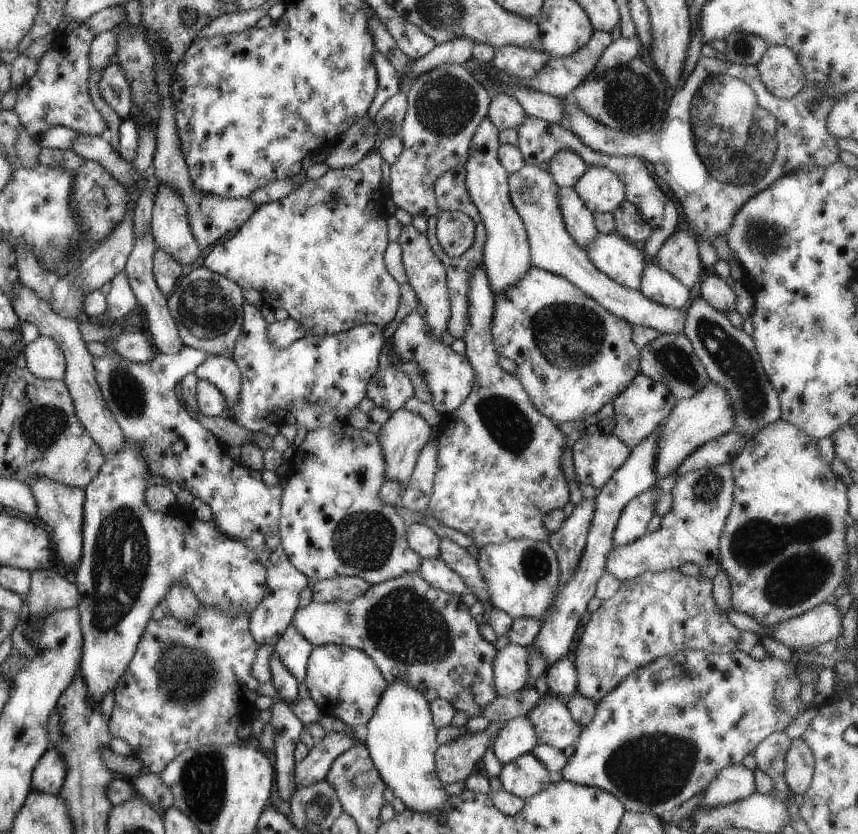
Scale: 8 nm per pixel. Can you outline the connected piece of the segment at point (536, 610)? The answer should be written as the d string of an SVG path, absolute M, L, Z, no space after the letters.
M509 538L497 544L487 544L478 547L478 558L475 559L485 588L489 590L490 604L509 614L512 619L517 618L535 618L541 621L541 616L549 607L549 602L553 598L553 590L557 590L557 576L559 576L559 567L557 557L548 542L539 542L539 540L529 540L529 538Z

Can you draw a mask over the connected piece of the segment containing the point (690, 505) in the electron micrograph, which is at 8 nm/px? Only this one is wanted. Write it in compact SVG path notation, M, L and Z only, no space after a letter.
M730 464L695 469L683 476L675 476L674 481L670 489L672 504L661 516L659 526L645 532L631 544L615 546L607 554L605 571L613 574L617 580L632 579L647 571L678 570L686 563L699 568L718 564L718 538L732 504L734 482Z

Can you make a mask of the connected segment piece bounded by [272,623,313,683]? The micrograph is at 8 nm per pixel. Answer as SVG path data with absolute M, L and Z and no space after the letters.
M289 623L272 647L279 656L281 664L293 674L293 678L298 683L304 680L307 657L313 646L293 628L292 623Z

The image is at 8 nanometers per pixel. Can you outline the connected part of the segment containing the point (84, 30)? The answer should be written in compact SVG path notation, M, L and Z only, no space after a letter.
M79 23L67 36L57 35L41 55L37 72L16 89L16 101L10 107L29 138L37 140L45 130L57 125L88 135L100 135L107 130L107 122L95 110L87 93L87 77L91 73L89 50L93 37L85 23Z

